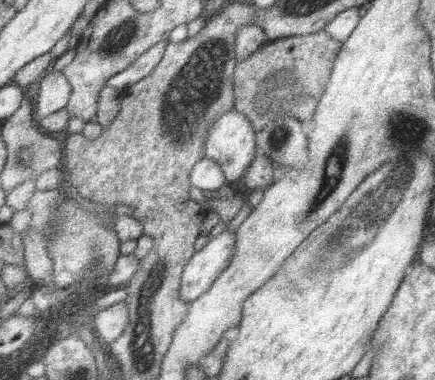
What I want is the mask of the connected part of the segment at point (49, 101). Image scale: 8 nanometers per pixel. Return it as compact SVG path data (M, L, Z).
M47 70L45 78L41 80L39 86L39 96L37 96L37 106L35 106L35 114L33 120L43 120L49 114L61 110L67 106L69 96L71 96L71 84L67 82L67 76L63 76L63 72L53 72Z

